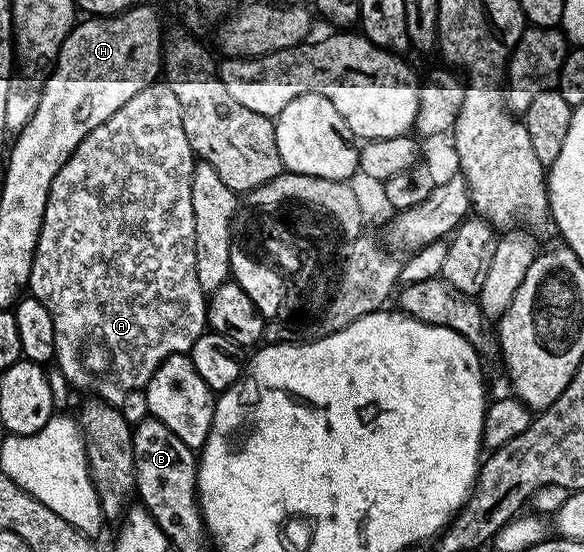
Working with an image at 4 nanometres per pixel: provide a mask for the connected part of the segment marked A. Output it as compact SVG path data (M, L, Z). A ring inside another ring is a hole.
M153 84L147 86L142 92L138 92L134 96L134 100L126 100L126 104L122 104L122 108L118 108L118 112L114 112L114 116L110 116L110 120L106 120L106 124L98 124L98 128L94 128L94 132L90 132L86 136L86 140L82 140L82 144L78 144L78 148L70 156L70 160L66 160L66 164L62 164L62 168L58 172L58 176L54 176L54 184L50 184L50 196L46 200L46 212L42 220L42 228L38 236L38 244L36 245L36 255L34 256L34 264L30 272L30 280L27 284L27 289L30 291L31 297L36 298L46 308L46 312L50 312L50 316L54 320L54 344L56 346L76 346L74 352L74 360L70 360L70 374L65 374L68 385L75 388L77 391L89 390L89 395L103 398L104 401L113 404L119 404L124 401L124 398L130 392L135 390L144 390L148 382L154 376L156 369L160 367L161 362L165 362L172 354L188 354L200 337L206 333L208 324L208 304L206 301L206 292L198 284L198 272L194 272L194 204L190 200L190 184L192 183L192 168L194 165L194 155L187 143L185 129L182 128L182 106L178 102L177 96L170 92L170 88L165 84ZM144 114L152 114L162 120L162 130L170 130L170 134L174 134L174 148L168 150L168 146L146 146L144 150Z

